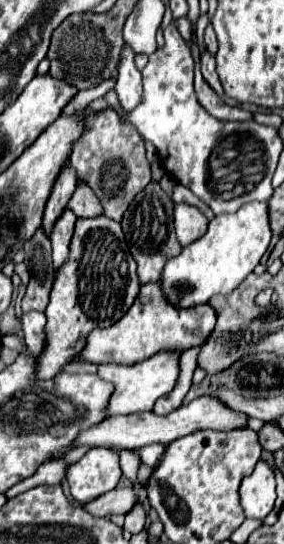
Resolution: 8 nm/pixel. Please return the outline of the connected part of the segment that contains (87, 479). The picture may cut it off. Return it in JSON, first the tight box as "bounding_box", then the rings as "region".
{"bounding_box":[67,447,121,505],"region":[[[93,447],[89,449],[77,463],[67,465],[67,483],[71,489],[73,499],[81,505],[87,501],[93,501],[95,497],[111,491],[117,487],[119,479],[121,479],[121,467],[119,467],[119,453],[107,447]]]}

